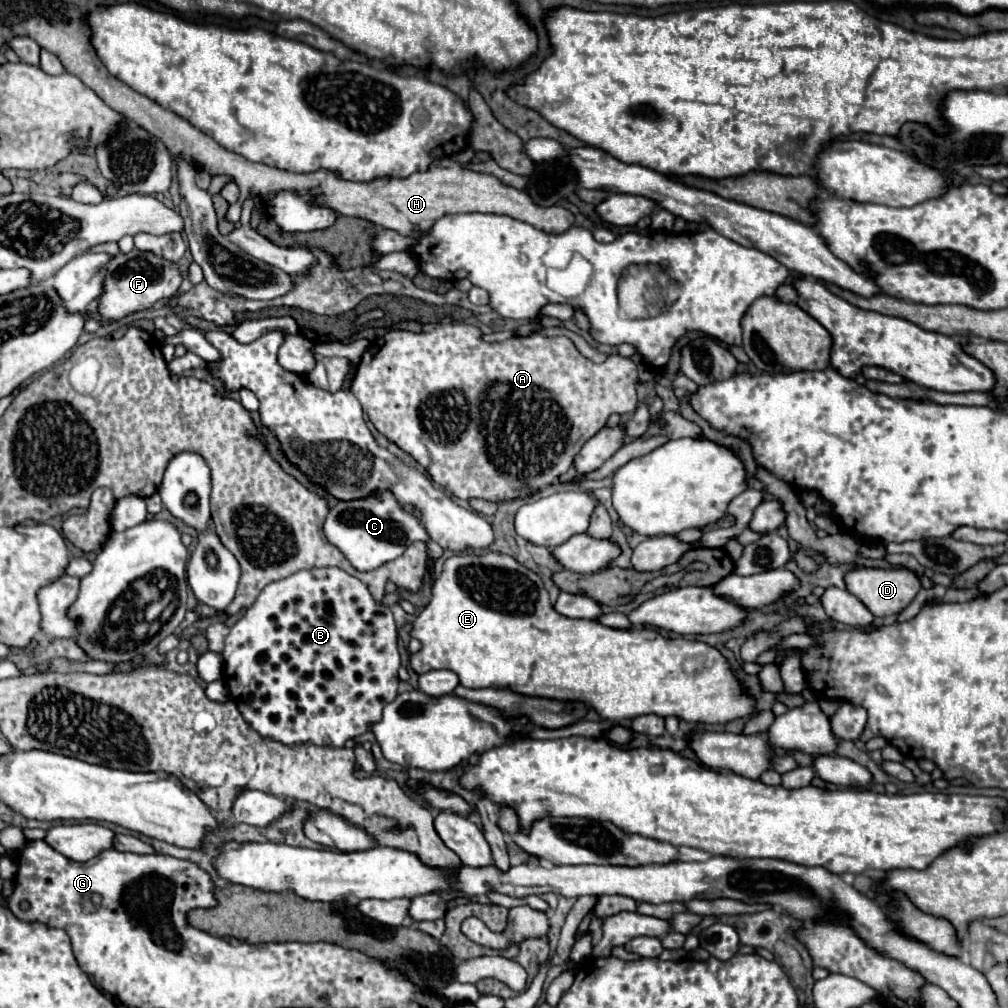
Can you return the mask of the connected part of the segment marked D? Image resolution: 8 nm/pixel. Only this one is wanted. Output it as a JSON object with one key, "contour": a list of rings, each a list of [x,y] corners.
{"contour":[[[856,566],[850,570],[846,576],[846,588],[850,594],[854,594],[874,616],[890,616],[890,614],[900,614],[918,594],[920,590],[920,580],[918,576],[908,570],[908,568],[896,568],[896,570],[884,570],[884,568],[866,568],[866,566]]]}

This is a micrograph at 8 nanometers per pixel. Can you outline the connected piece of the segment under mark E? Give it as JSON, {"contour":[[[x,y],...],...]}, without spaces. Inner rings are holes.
{"contour":[[[500,552],[450,556],[432,586],[430,602],[412,622],[410,636],[422,642],[422,648],[410,656],[410,666],[416,674],[452,670],[466,688],[500,686],[542,698],[580,698],[612,722],[656,714],[664,718],[676,716],[686,722],[724,724],[754,712],[754,700],[742,692],[726,658],[716,648],[684,638],[666,640],[652,628],[612,630],[600,622],[566,618],[550,604],[540,576]]]}

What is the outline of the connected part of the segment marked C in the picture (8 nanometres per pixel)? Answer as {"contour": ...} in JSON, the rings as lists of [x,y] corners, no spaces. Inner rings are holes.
{"contour":[[[376,494],[376,498],[364,498],[356,502],[338,502],[324,520],[324,536],[360,572],[374,570],[398,558],[416,540],[430,540],[416,514],[400,510],[392,494]]]}

